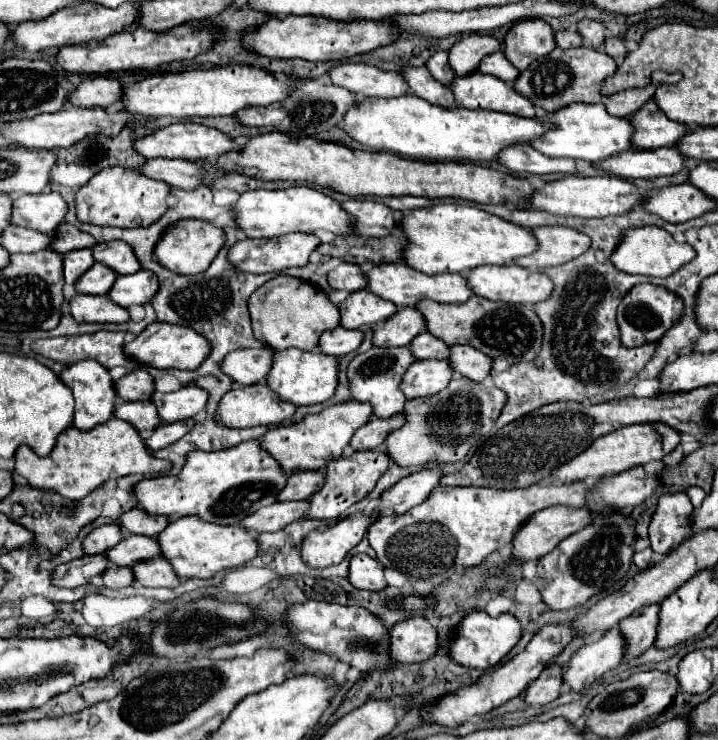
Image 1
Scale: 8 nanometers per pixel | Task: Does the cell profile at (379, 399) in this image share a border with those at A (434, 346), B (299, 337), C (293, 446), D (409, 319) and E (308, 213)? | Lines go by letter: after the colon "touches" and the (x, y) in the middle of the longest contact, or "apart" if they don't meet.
A: touches (410, 352)
B: apart
C: touches (366, 403)
D: touches (390, 347)
E: apart

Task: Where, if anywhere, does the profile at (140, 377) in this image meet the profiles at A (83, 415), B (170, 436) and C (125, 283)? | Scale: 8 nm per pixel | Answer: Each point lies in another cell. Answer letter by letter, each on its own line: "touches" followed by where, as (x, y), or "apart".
A: touches (115, 390)
B: apart
C: apart

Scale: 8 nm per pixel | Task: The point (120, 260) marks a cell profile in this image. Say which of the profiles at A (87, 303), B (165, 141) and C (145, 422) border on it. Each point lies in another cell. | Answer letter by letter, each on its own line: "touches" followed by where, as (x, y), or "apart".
A: apart
B: apart
C: apart

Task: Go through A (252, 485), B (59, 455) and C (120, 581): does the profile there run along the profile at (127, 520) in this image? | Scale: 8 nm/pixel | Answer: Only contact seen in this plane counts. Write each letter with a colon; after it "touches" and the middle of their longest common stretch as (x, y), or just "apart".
A: touches (154, 514)
B: apart
C: apart

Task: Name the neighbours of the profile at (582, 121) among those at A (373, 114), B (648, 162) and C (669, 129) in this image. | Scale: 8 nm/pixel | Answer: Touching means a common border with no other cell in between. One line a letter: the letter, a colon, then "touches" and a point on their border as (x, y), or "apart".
A: touches (540, 137)
B: touches (612, 155)
C: touches (633, 132)

